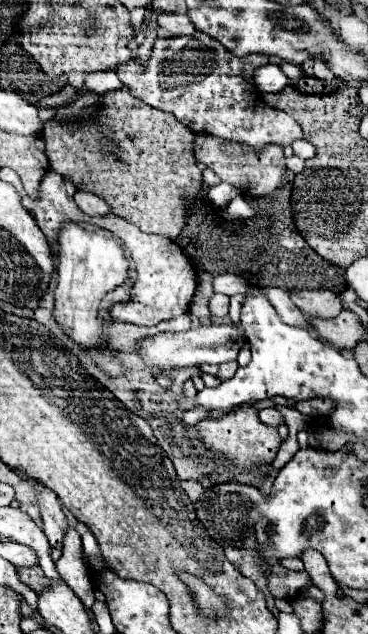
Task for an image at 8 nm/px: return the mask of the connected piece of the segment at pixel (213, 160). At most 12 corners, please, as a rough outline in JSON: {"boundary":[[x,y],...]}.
{"boundary":[[196,135],[194,155],[244,195],[270,195],[286,171],[280,145],[260,151]]}

